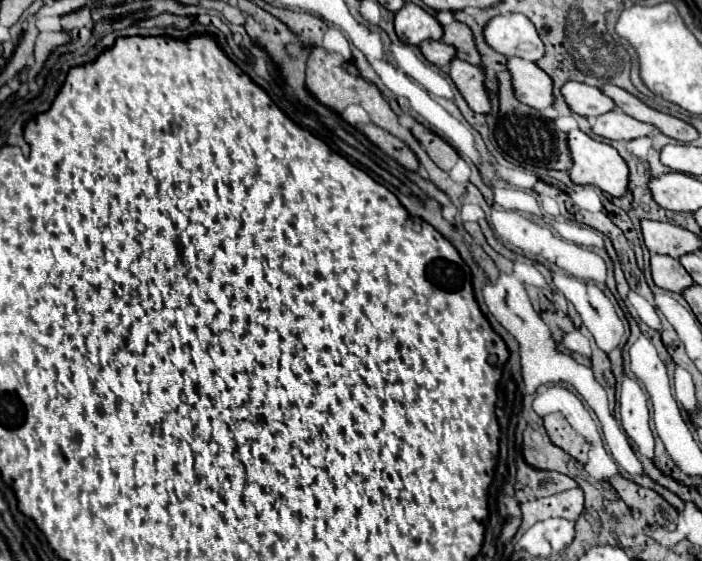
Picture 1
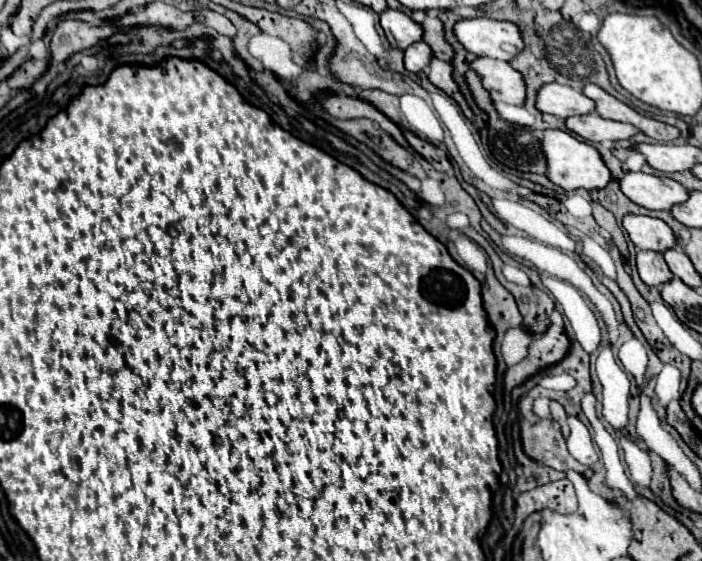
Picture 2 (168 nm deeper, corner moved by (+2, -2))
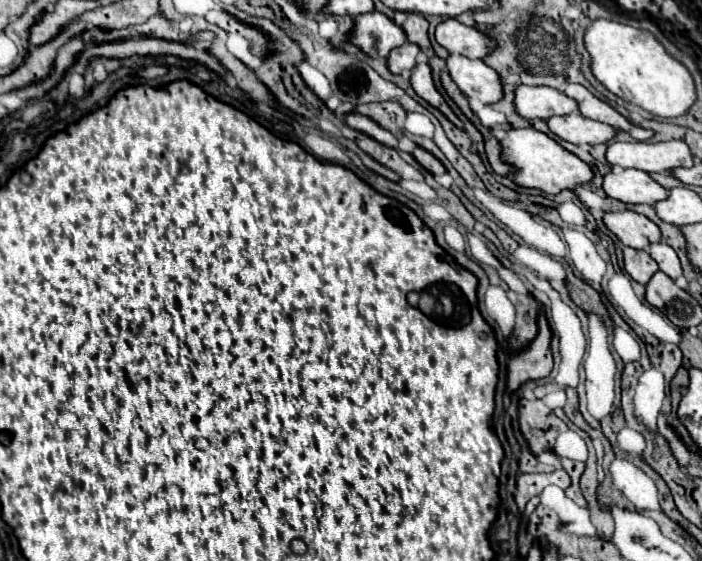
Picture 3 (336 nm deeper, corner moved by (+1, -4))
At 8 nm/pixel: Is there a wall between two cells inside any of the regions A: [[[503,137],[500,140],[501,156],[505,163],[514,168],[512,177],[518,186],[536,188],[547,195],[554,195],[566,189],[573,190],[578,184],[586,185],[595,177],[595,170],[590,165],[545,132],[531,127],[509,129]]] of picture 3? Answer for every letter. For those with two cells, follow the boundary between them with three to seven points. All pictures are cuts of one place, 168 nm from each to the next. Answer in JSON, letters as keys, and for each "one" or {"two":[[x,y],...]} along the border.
{"A":"one"}

